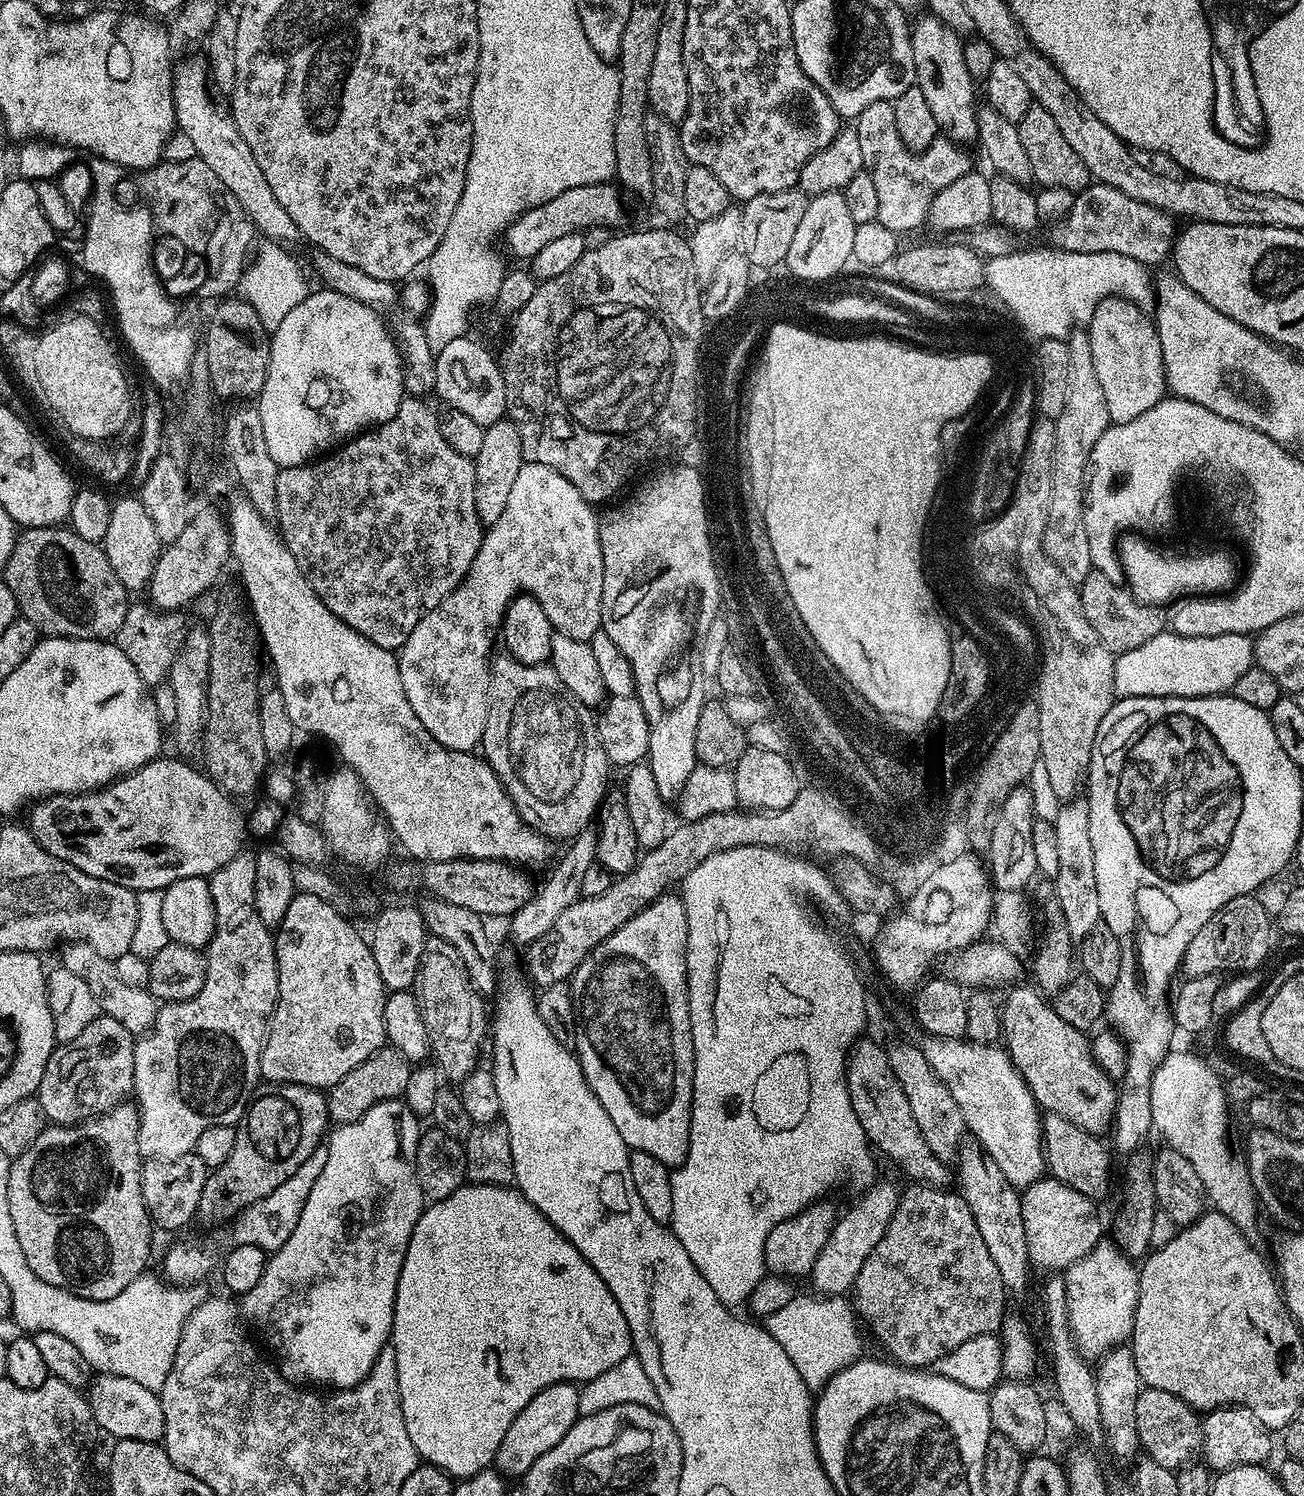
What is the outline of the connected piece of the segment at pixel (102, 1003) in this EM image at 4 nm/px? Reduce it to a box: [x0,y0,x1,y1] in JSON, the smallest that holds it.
[59,942,161,1038]

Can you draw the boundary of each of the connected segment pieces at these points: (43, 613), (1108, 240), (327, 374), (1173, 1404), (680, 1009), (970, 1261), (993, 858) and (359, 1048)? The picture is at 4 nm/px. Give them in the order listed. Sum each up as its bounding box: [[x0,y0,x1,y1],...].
[[2,526,130,641],[1051,182,1178,266],[258,287,406,469],[1138,1387,1204,1470],[570,894,694,1166],[850,1182,1006,1370],[986,786,1038,893],[260,892,386,1090]]

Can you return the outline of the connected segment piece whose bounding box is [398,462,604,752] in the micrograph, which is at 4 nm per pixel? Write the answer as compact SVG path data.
M525 462L511 486L510 495L507 497L506 508L502 511L502 516L485 531L484 541L480 543L478 554L474 558L470 570L464 575L463 582L437 608L430 610L421 618L418 626L414 626L410 638L406 638L404 645L398 649L400 673L402 674L402 690L406 690L406 698L410 702L410 706L414 706L414 714L418 714L418 722L422 722L422 726L426 726L426 730L430 730L432 737L442 746L446 746L450 750L458 750L459 752L470 752L481 747L484 731L486 730L488 687L490 686L490 674L492 673L492 659L494 656L492 639L495 636L497 639L498 629L504 622L504 612L508 608L508 604L516 596L521 594L533 596L538 602L538 606L542 606L542 610L546 610L546 618L550 618L553 629L556 632L566 634L570 638L591 641L592 635L601 631L600 611L602 610L604 567L602 566L602 546L600 545L600 521L597 513L594 514L592 512L595 512L593 505L589 504L586 498L582 498L582 494L578 494L578 490L573 484L566 482L566 478L562 478L562 474L558 474L558 470L554 470L545 464Z

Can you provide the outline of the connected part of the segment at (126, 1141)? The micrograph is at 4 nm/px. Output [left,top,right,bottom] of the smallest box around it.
[8,1102,154,1300]

